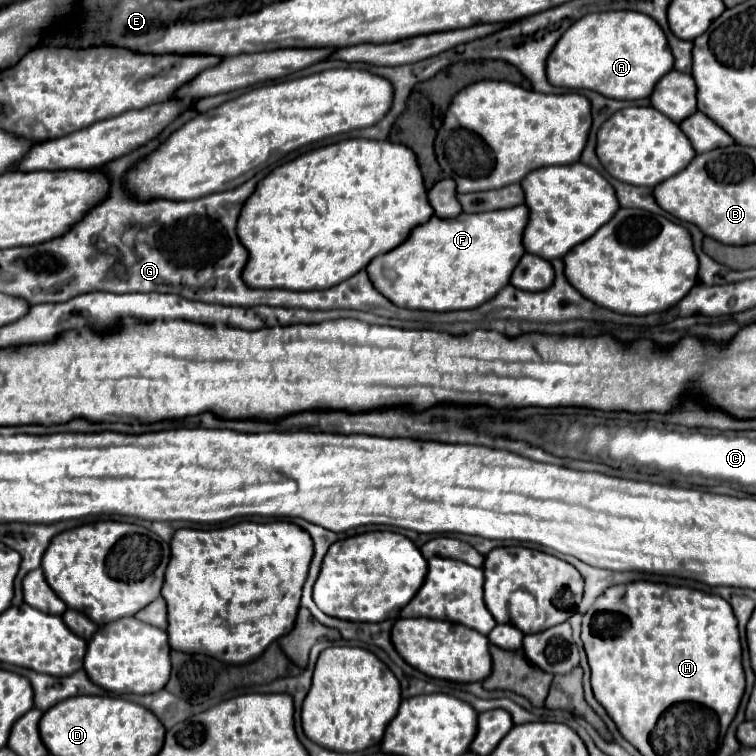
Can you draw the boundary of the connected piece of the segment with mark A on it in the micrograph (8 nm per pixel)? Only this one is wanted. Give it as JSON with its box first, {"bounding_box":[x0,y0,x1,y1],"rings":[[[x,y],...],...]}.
{"bounding_box":[547,12,675,98],"rings":[[[601,12],[575,22],[547,58],[547,80],[561,88],[587,88],[607,98],[649,98],[655,84],[671,72],[675,58],[659,24],[641,12]]]}

